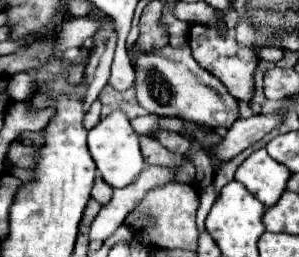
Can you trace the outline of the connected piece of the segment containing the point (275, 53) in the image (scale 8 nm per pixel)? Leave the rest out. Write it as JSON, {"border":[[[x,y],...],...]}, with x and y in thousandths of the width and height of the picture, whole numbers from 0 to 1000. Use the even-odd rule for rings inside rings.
{"border":[[[870,179],[856,187],[856,218],[870,233],[896,233],[896,241],[923,241],[943,226],[943,195],[936,187],[916,187],[916,179]]]}

